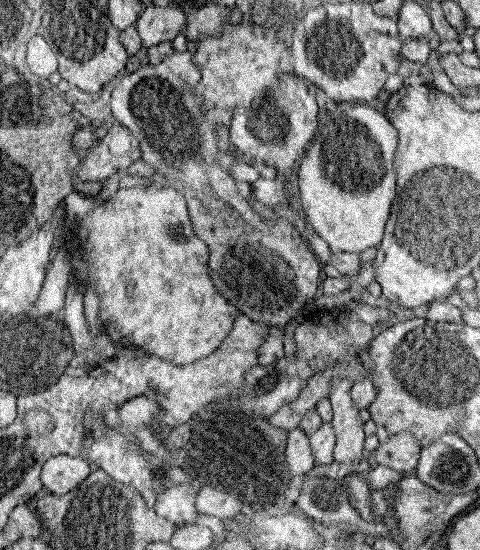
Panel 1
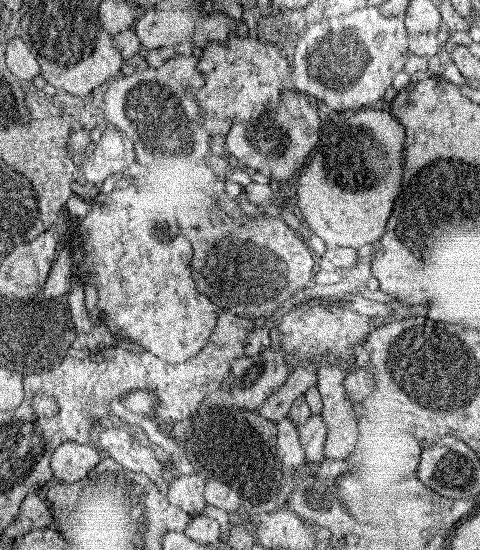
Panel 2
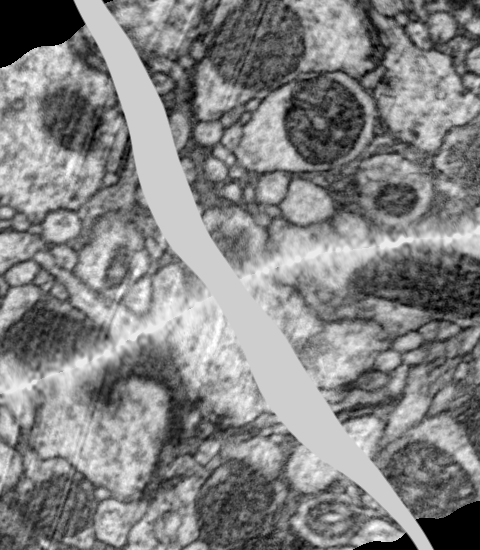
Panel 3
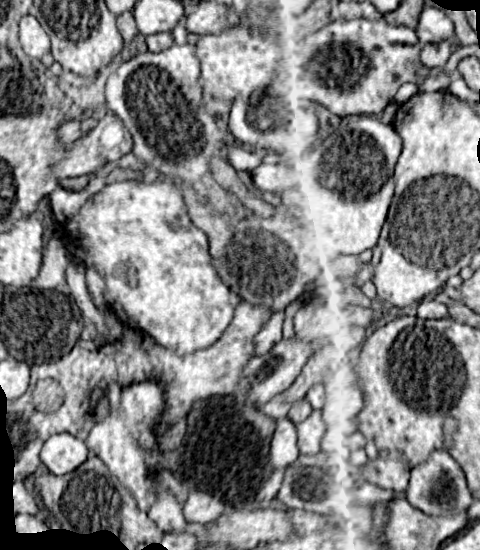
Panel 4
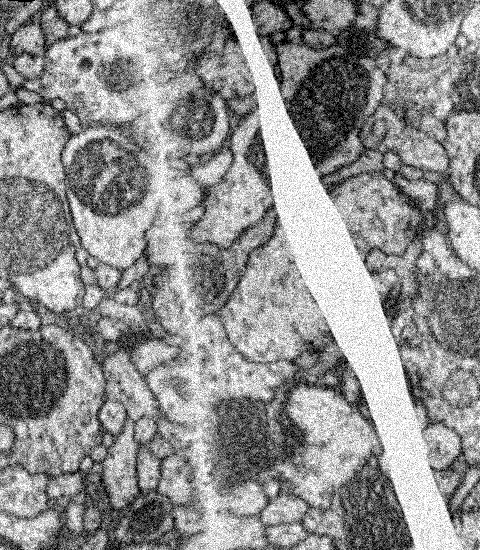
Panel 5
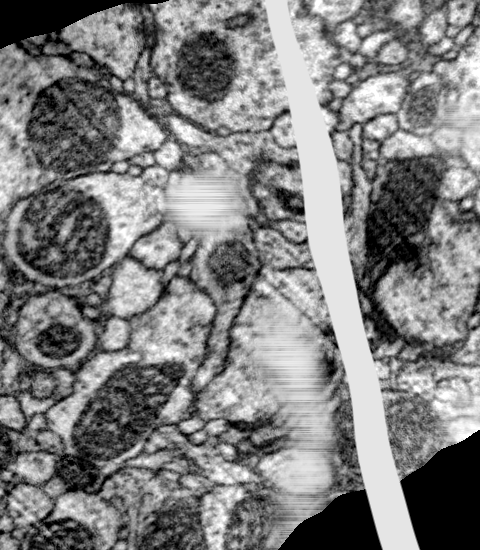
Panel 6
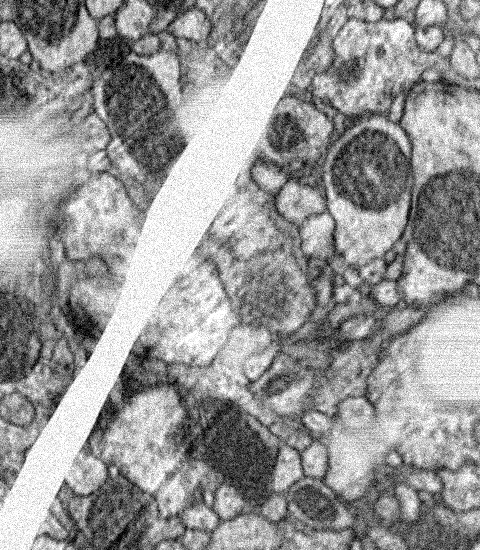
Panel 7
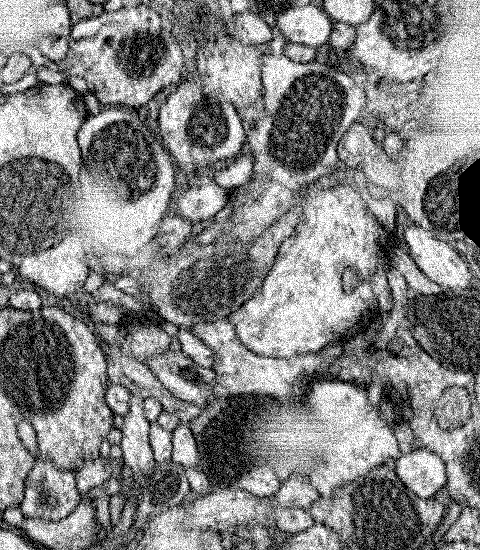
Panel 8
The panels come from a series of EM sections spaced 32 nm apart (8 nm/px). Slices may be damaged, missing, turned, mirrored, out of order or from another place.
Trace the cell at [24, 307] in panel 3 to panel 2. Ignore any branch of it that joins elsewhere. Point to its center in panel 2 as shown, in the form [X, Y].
[291, 454]

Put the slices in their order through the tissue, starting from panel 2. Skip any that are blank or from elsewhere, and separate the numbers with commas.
2, 1, 4, 8, 5, 7, 6, 3

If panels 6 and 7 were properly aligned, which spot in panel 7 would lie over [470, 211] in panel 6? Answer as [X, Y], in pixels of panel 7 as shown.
[202, 502]

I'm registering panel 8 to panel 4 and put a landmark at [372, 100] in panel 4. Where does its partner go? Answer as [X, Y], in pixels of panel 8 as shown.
[109, 90]

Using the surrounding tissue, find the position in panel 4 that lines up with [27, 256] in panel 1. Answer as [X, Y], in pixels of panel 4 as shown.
[19, 243]

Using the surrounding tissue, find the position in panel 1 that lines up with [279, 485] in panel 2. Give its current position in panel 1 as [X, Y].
[287, 489]

